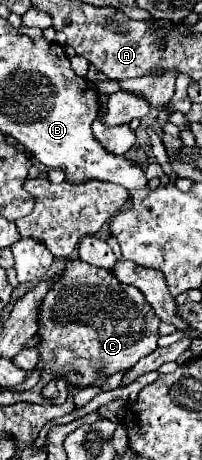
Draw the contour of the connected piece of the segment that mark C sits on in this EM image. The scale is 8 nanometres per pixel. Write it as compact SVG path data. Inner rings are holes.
M71 259L53 289L49 289L41 311L39 311L39 335L41 335L41 361L39 369L53 369L55 375L67 379L67 383L75 383L79 387L89 387L99 375L111 375L115 371L131 369L141 357L149 355L157 349L159 339L159 323L161 319L153 311L153 307L145 301L145 297L137 291L137 287L121 285L113 273L107 269L83 263L79 259Z

